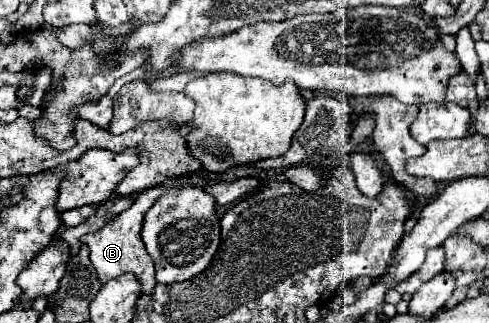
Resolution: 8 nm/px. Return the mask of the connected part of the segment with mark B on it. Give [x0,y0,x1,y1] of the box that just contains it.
[82,177,205,293]

